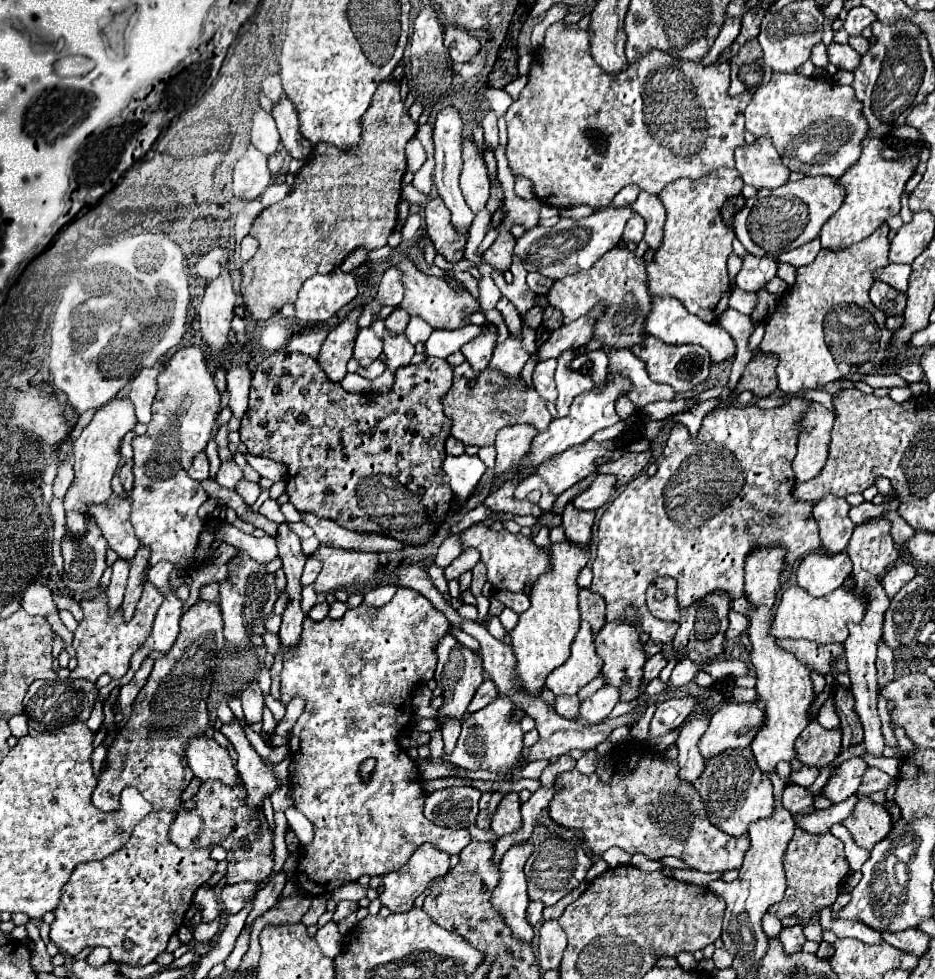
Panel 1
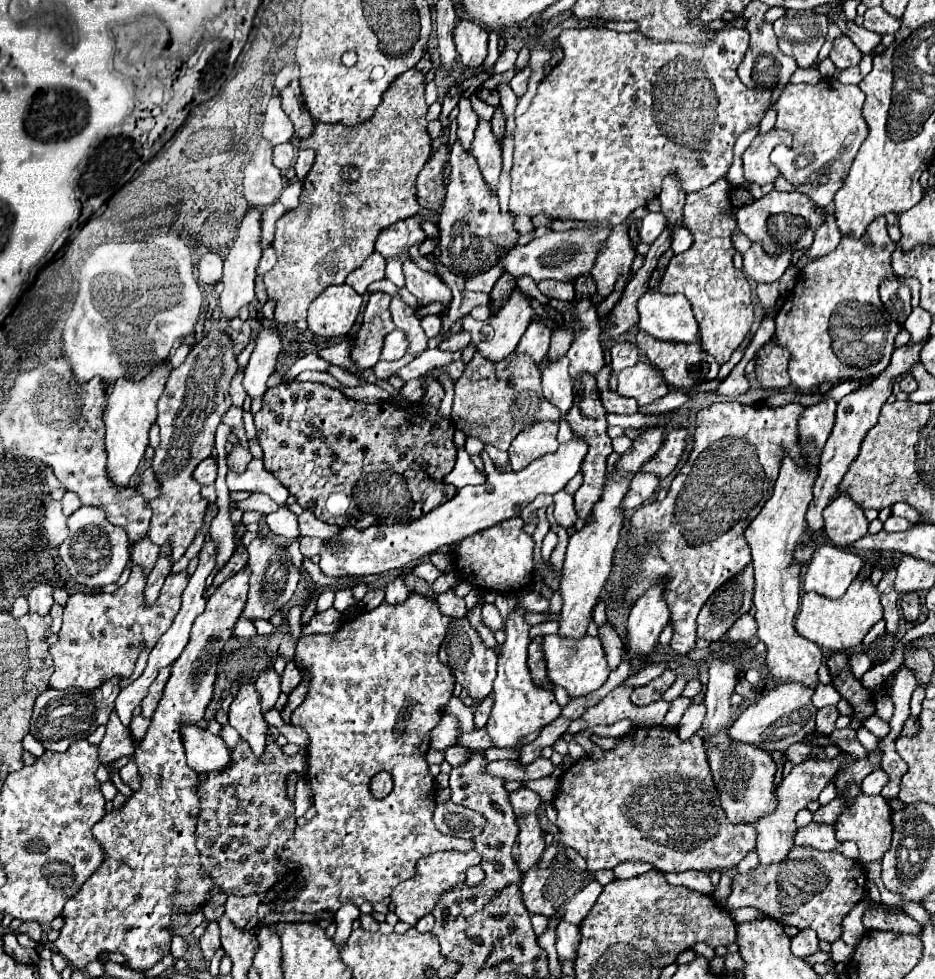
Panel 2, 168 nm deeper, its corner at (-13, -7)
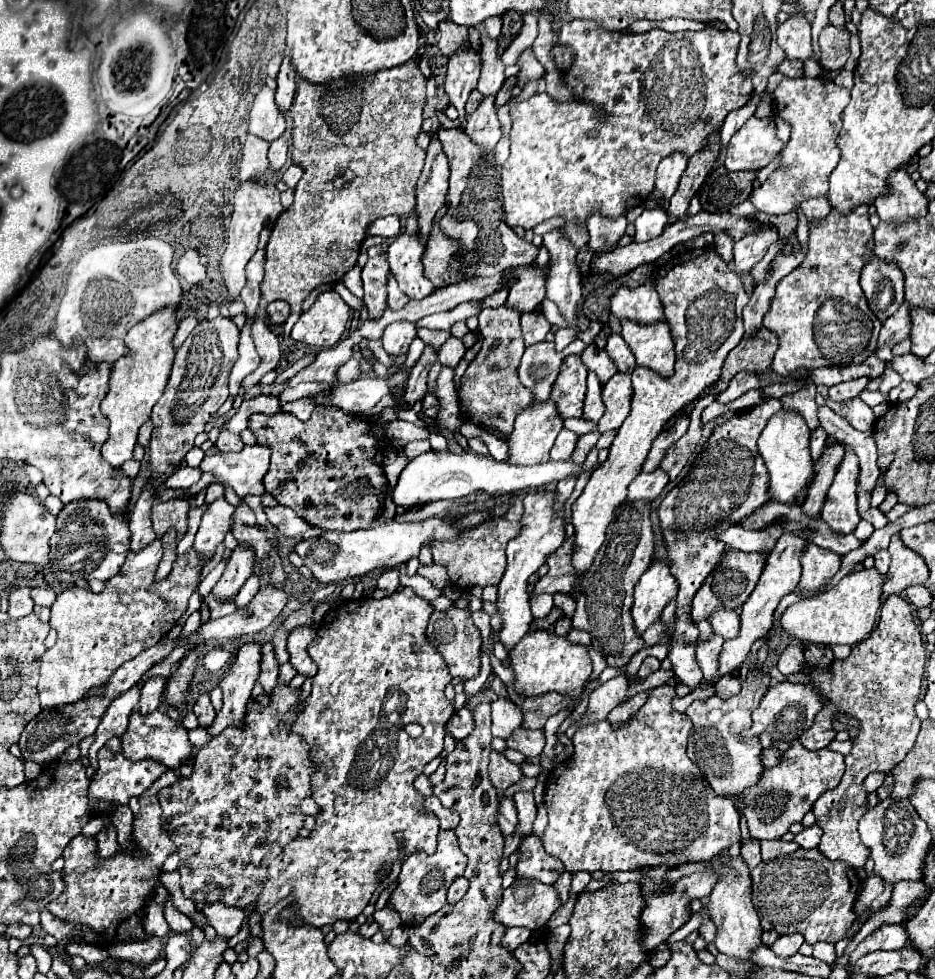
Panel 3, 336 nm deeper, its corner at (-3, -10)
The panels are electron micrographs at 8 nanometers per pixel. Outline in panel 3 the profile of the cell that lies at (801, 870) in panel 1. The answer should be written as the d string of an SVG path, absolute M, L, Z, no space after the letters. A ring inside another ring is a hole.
M818 848L796 850L794 854L762 860L752 872L752 900L764 930L778 934L804 934L808 944L836 944L854 924L854 902L860 892L856 870L844 860L828 860Z

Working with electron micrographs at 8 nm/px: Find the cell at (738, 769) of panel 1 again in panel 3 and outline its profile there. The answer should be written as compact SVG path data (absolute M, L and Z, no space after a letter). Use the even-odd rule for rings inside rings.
M752 670L742 682L740 694L722 700L718 696L706 700L694 700L686 708L686 716L692 720L692 730L688 738L688 758L702 770L712 790L718 796L730 796L738 800L744 790L758 784L764 772L762 766L762 746L758 738L740 738L742 728L750 726L750 714L760 704L760 698L770 686L770 676Z

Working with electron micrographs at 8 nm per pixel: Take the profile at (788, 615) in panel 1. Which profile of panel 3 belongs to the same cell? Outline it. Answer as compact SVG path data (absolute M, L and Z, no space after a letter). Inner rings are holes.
M876 568L852 572L824 594L804 598L798 604L788 606L780 618L780 624L792 638L798 638L800 642L814 642L826 646L860 644L874 630L884 580L886 576L880 576Z

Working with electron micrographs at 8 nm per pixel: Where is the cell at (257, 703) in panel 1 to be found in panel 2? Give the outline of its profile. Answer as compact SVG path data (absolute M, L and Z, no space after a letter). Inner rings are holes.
M268 667L266 671L262 671L256 679L254 679L254 685L256 689L260 691L260 697L262 697L262 711L268 711L274 707L278 695L282 693L280 691L280 675L274 671L274 667Z

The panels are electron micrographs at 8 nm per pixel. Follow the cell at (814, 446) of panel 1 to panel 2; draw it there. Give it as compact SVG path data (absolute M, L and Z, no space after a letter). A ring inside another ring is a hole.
M822 399L816 405L804 407L798 423L800 423L800 441L814 441L818 449L824 447L836 419L836 401Z

